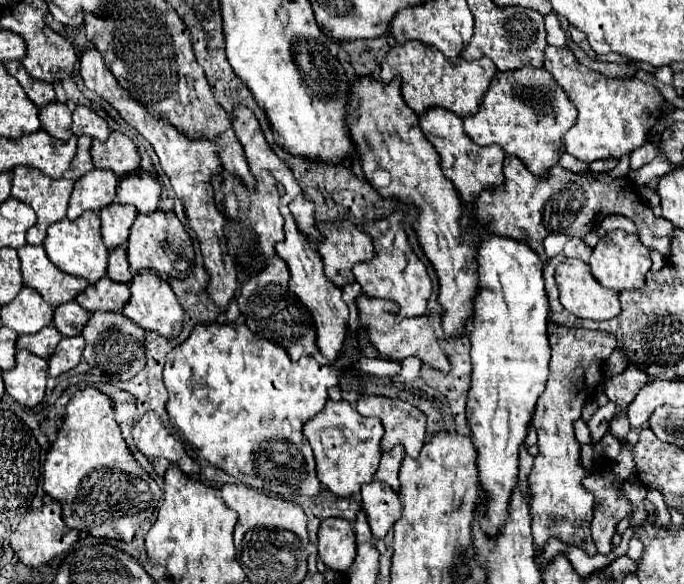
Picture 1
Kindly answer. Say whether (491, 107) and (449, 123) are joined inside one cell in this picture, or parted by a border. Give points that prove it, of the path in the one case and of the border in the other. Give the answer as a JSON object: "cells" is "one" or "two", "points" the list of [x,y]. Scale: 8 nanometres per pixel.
{"cells":"two","points":[[463,119],[463,127],[470,140],[473,140],[478,146],[498,145],[504,150],[505,155]]}

